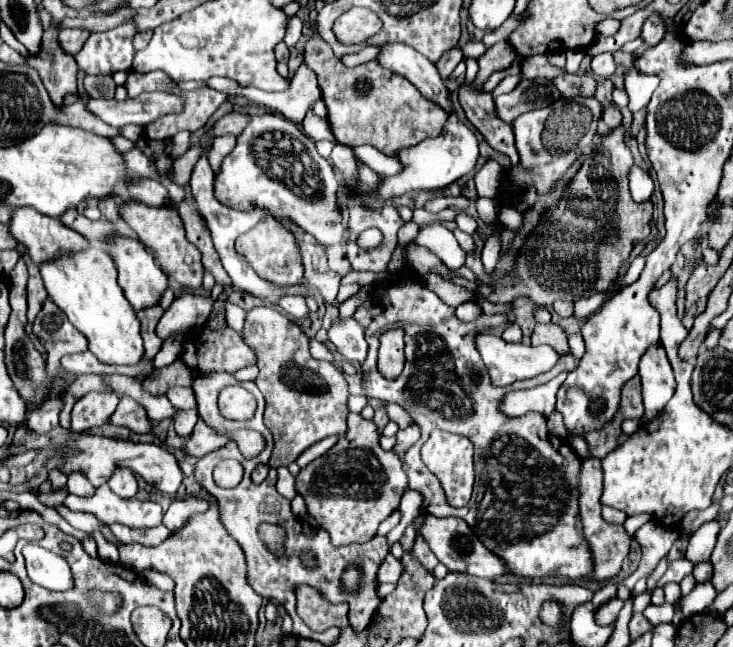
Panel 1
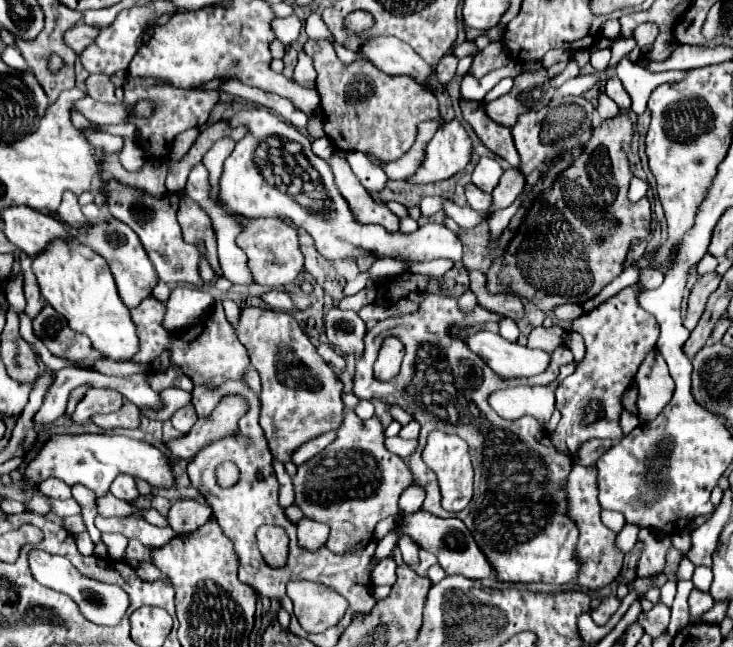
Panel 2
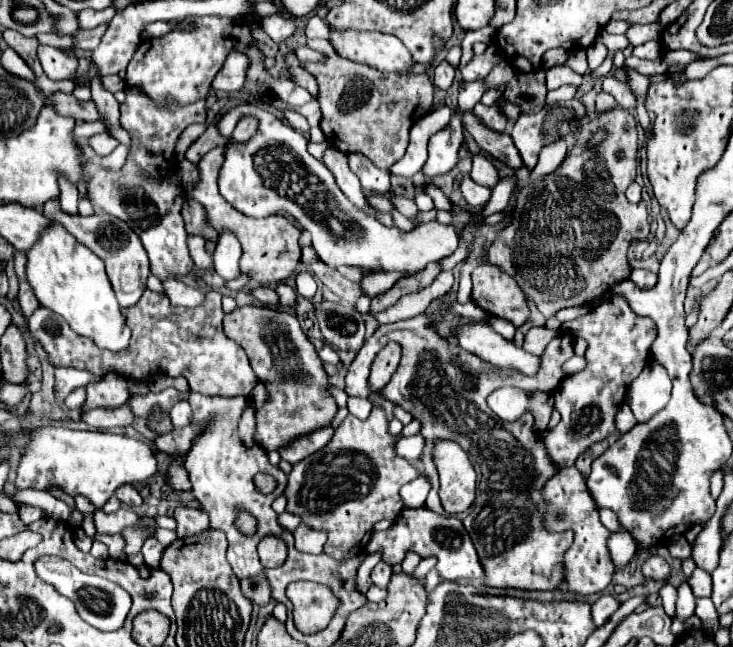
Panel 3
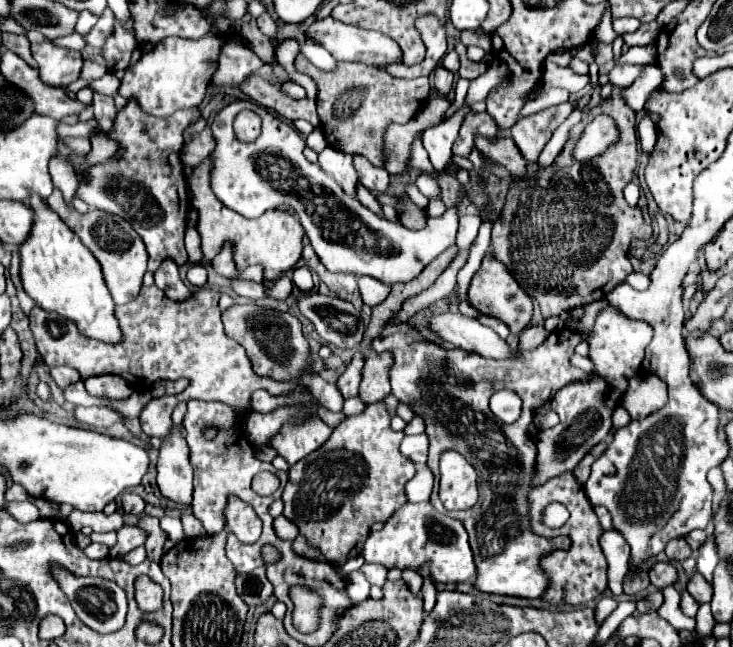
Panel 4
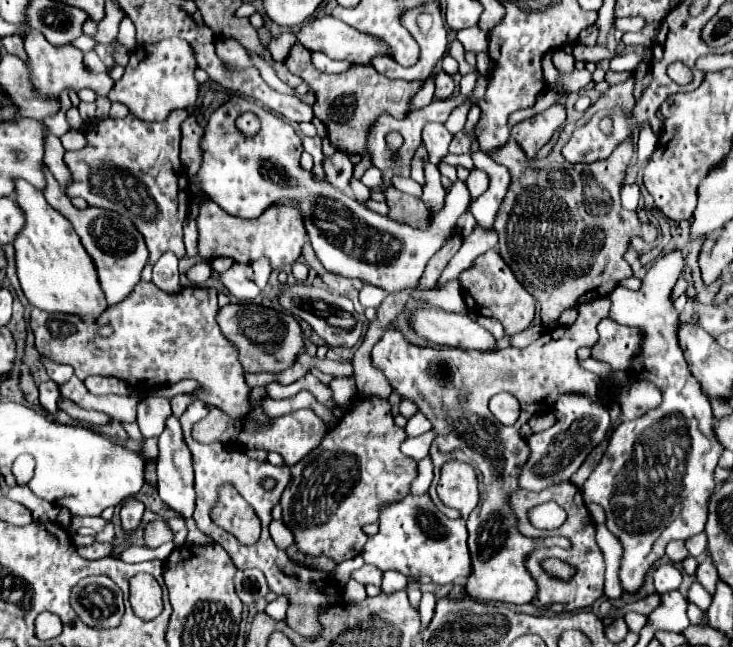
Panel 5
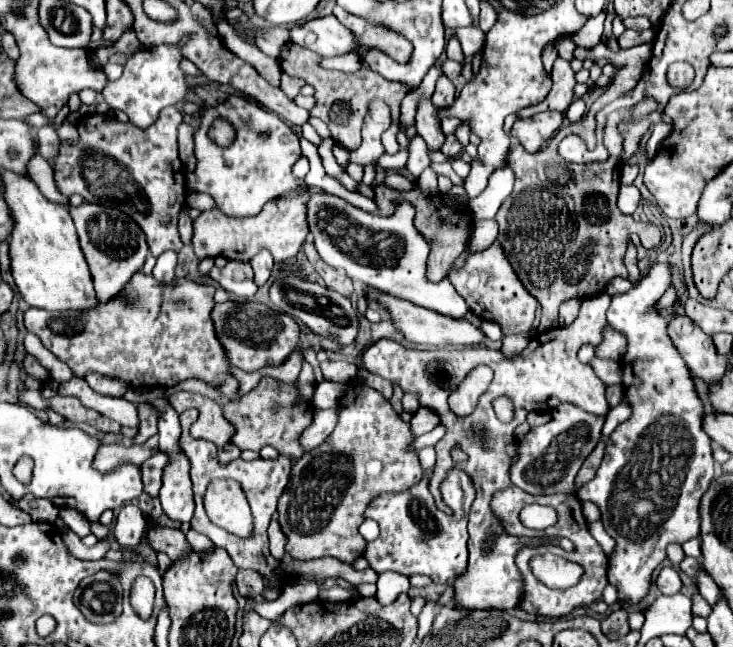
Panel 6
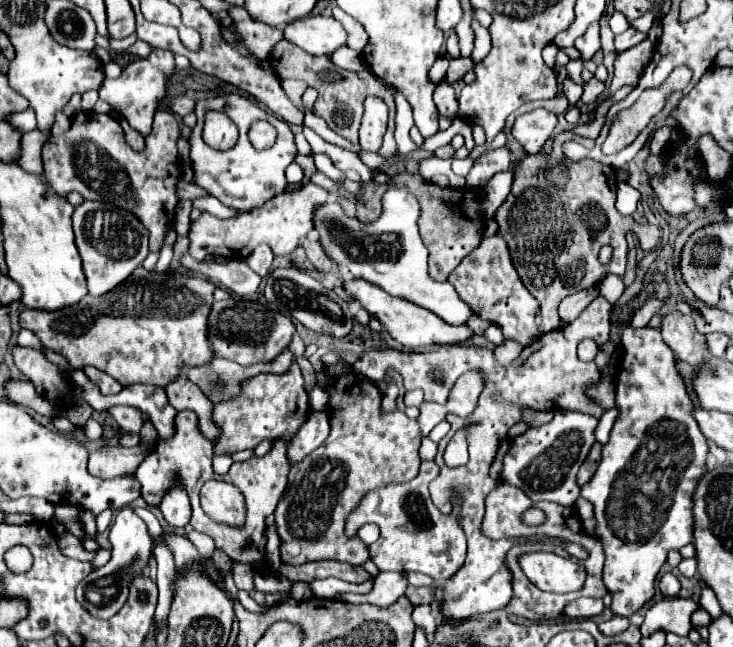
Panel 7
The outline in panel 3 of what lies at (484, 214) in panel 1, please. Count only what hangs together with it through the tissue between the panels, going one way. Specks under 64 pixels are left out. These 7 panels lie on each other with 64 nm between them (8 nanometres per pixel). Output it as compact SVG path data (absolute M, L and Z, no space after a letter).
M466 178L464 182L461 182L460 190L470 206L482 206L491 197L491 190L486 187L480 188L480 186L473 180L470 180L470 178Z

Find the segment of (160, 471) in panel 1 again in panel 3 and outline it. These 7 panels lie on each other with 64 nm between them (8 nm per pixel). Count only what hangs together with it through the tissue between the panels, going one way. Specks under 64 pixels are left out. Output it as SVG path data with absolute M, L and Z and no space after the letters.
M62 426L28 430L26 436L28 450L18 466L16 488L46 490L50 484L54 484L70 496L84 494L90 498L90 502L102 508L120 484L134 484L160 474L152 446L136 438L110 432L78 432Z

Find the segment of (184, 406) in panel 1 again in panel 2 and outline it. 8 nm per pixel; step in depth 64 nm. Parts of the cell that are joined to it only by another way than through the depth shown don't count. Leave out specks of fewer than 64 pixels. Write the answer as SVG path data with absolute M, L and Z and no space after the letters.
M166 388L160 396L162 396L162 400L164 400L164 410L154 412L149 408L141 408L142 415L148 416L148 418L153 420L166 422L166 420L170 420L170 416L172 416L178 408L188 406L188 404L192 402L192 394L186 392L186 390L182 390L182 388Z

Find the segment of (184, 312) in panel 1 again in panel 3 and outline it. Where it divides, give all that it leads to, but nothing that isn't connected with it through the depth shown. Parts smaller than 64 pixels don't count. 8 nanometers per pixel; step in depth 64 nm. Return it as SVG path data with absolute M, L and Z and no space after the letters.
M164 280L162 282L166 288L166 296L172 302L172 306L182 306L182 308L196 308L204 302L204 292L198 288L190 288L180 280Z

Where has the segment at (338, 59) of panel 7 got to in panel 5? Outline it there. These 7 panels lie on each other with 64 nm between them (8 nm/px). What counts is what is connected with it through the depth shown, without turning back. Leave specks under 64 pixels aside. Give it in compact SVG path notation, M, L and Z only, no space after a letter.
M311 51L313 65L322 72L326 73L341 73L346 71L351 65L351 62L346 60L334 60L328 56L324 56L322 52Z

